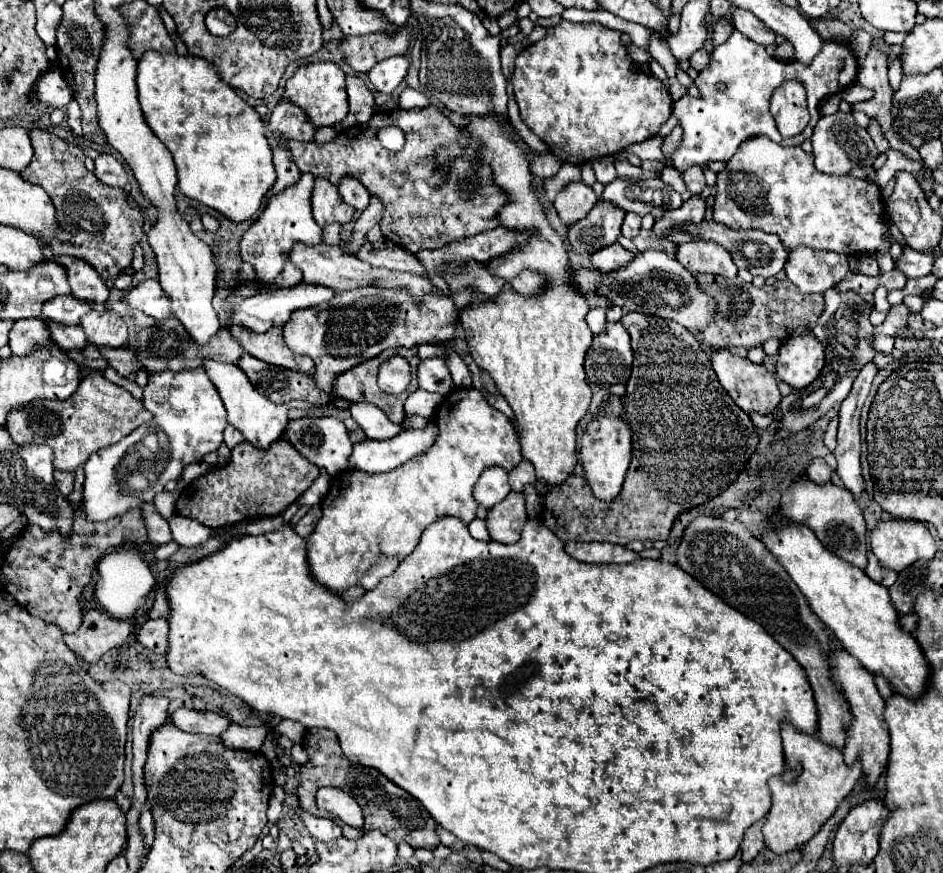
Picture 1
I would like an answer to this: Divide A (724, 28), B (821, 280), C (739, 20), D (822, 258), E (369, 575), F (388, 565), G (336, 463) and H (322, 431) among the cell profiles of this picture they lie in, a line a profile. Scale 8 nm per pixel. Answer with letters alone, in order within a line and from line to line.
A
B D
C
E F
G H

